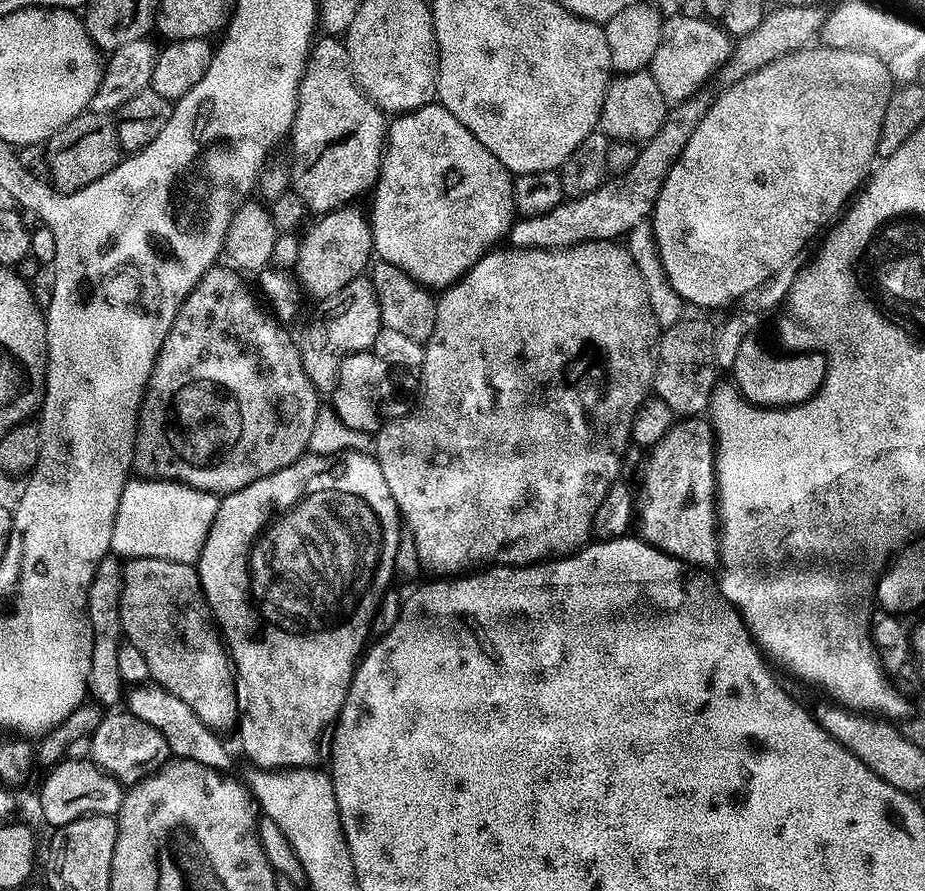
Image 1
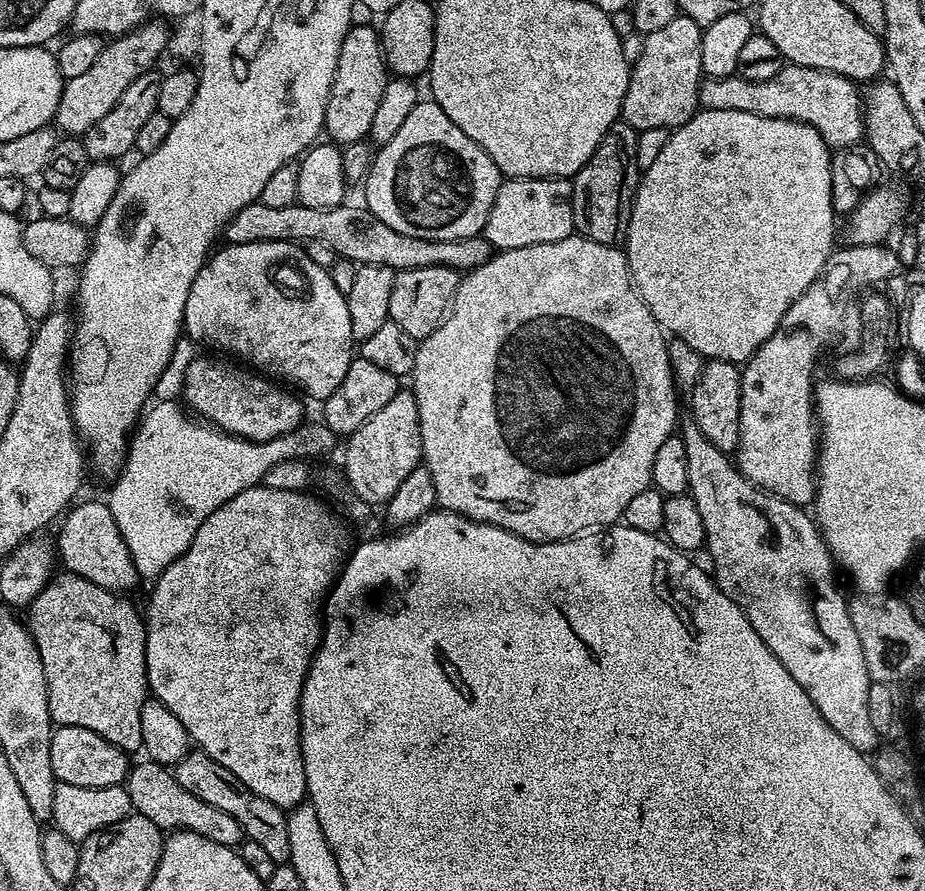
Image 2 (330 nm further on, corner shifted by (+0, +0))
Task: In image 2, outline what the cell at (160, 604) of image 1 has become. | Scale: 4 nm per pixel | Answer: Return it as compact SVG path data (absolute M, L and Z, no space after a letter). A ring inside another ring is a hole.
M103 499L83 500L73 503L59 521L60 533L56 536L57 549L55 548L59 563L61 560L67 571L94 582L94 586L102 586L117 594L127 593L127 588L138 583L130 550L110 514L107 503Z

